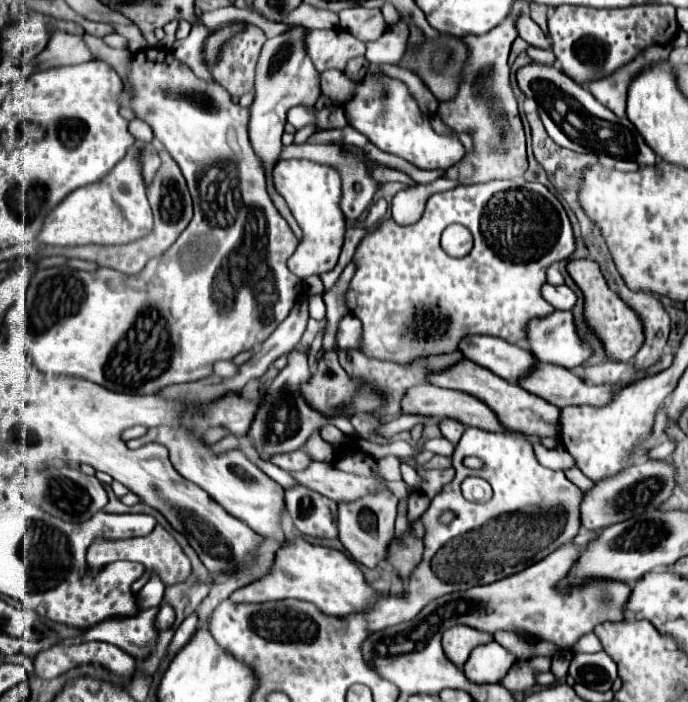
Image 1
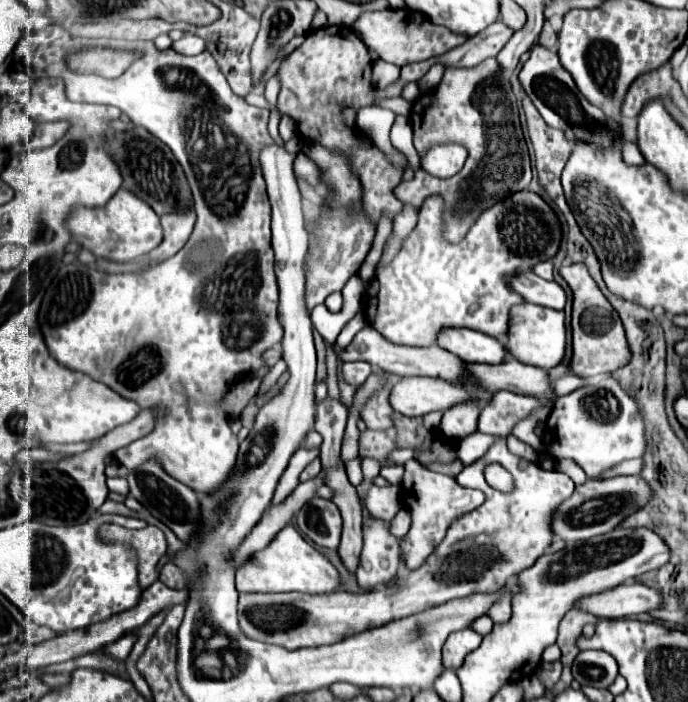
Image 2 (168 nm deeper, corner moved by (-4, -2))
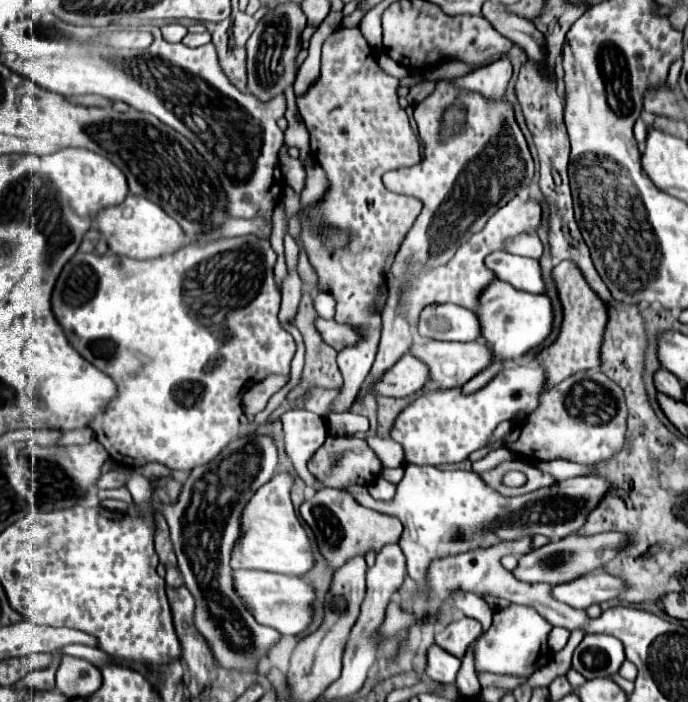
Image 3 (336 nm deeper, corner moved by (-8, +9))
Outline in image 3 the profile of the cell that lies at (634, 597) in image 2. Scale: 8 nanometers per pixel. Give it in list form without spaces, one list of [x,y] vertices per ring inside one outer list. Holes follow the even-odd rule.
[[[583,574],[575,580],[551,586],[551,596],[573,608],[587,608],[593,602],[607,602],[617,598],[625,590],[621,578],[601,574]]]

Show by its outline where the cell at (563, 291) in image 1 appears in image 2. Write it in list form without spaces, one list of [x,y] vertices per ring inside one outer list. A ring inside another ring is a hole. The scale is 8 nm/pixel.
[[[525,271],[513,279],[513,289],[523,295],[529,303],[551,307],[551,309],[563,309],[567,303],[567,293],[563,291],[561,285],[555,281],[545,281],[537,277],[531,271]]]

